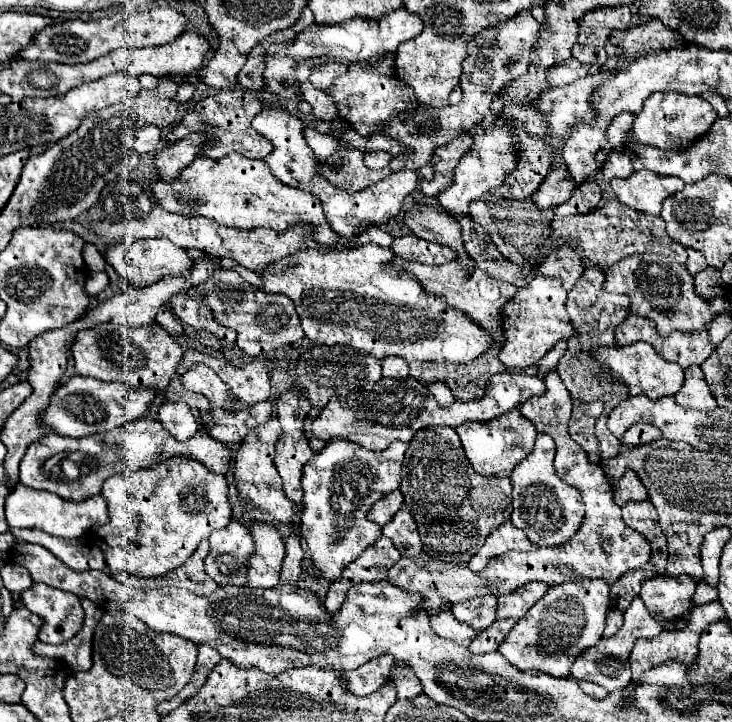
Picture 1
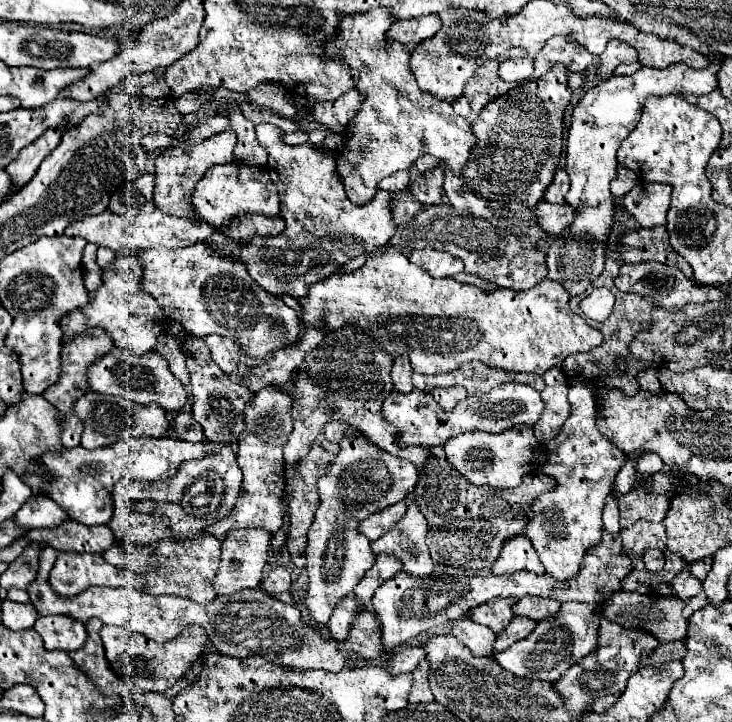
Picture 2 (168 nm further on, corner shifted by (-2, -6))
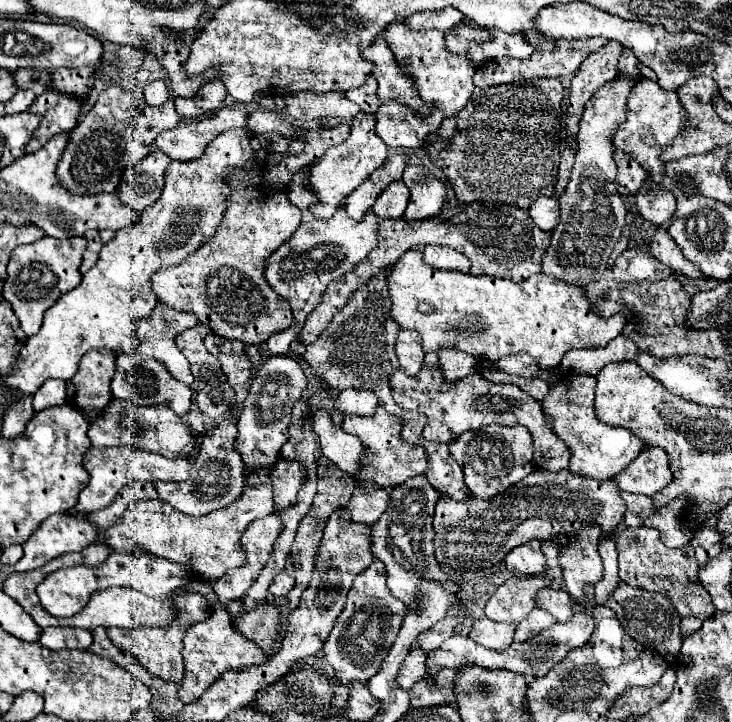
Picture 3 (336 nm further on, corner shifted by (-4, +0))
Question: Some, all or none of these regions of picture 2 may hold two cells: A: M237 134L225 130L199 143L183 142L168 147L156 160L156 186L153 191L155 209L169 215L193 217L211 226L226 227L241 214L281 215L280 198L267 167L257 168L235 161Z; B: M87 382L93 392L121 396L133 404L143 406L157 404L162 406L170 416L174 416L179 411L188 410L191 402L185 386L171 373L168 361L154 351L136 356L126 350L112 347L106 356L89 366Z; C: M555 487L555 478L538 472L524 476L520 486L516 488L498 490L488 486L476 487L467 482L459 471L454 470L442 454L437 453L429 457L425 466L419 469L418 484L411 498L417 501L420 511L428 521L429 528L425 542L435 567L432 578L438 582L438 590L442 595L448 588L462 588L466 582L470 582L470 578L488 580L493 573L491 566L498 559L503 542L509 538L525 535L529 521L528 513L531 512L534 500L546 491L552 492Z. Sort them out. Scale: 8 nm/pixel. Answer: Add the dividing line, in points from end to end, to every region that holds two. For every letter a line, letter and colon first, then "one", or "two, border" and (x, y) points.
A: two, border (234, 161), (212, 165), (195, 184), (191, 195), (191, 202), (193, 212), (200, 219)
B: one
C: one

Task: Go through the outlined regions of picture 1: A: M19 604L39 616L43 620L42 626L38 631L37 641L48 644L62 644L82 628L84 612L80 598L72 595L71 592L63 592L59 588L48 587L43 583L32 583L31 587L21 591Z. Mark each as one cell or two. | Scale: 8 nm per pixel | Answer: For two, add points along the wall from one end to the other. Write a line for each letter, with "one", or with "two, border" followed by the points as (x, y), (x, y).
A: one

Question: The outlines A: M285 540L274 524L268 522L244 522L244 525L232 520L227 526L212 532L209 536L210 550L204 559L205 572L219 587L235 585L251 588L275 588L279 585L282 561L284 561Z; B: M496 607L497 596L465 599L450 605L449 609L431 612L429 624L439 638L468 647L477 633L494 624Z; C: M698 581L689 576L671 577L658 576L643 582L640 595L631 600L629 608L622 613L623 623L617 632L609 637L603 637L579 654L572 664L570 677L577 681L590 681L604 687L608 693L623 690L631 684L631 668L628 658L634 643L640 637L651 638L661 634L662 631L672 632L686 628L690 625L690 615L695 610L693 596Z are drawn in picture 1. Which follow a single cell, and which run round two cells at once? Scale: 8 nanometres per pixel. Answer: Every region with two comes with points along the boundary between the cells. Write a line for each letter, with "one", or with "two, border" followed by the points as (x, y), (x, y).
A: two, border (244, 524), (253, 544), (253, 550), (246, 560), (247, 584)
B: two, border (449, 608), (459, 621), (464, 621), (477, 632)
C: two, border (640, 595), (639, 597), (651, 617), (663, 630)

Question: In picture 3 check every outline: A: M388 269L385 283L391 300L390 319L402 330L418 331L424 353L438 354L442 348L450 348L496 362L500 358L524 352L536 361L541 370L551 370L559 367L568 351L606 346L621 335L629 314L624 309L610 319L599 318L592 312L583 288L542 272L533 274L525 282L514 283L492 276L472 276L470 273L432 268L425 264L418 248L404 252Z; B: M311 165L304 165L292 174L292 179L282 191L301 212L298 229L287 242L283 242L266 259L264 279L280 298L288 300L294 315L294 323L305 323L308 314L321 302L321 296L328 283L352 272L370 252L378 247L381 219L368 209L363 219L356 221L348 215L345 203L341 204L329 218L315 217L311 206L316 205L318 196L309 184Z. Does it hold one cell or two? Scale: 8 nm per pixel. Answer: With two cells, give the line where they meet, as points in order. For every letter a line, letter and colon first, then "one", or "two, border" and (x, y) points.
A: one
B: one

